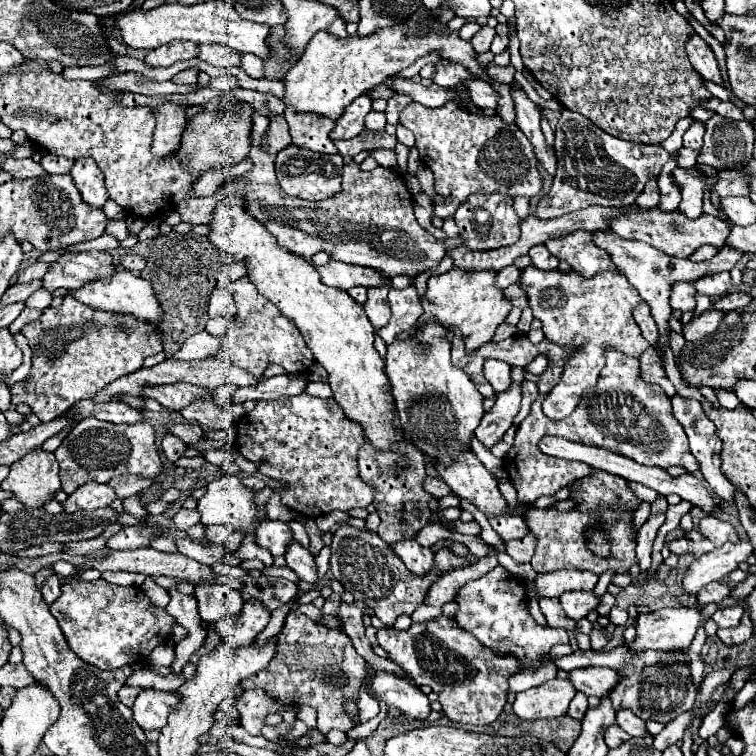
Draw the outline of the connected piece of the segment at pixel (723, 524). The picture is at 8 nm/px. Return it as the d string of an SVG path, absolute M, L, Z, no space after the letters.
M705 517L705 519L701 519L699 531L701 531L709 541L713 541L717 547L721 547L721 545L727 543L727 541L733 541L733 543L739 541L739 535L737 535L735 527L733 527L731 523L727 523L727 521L717 519L717 517Z

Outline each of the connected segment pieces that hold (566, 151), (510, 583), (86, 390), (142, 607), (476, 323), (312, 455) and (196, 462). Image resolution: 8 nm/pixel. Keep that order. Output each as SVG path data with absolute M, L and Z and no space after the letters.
M569 109L561 111L555 127L555 155L557 173L551 191L539 201L535 217L553 219L589 205L623 207L635 203L649 179L655 179L661 167L671 159L661 145L643 145L607 135L597 125L589 123L581 113Z
M501 565L483 575L481 579L465 585L455 601L459 603L457 611L457 625L465 631L469 631L483 647L491 649L495 655L513 655L519 659L519 649L523 651L521 663L525 663L527 669L541 667L545 661L545 655L549 649L557 643L569 643L569 635L565 629L553 629L553 627L541 627L535 623L535 619L529 615L527 609L527 597L525 597L525 585L511 575Z
M65 295L61 307L47 307L43 315L27 323L21 333L33 349L33 367L25 381L17 381L11 391L11 403L27 403L45 423L73 407L81 399L91 399L99 389L117 377L143 367L143 359L163 351L161 333L133 317L91 309L71 295Z
M105 579L61 585L61 597L51 605L51 613L59 621L69 649L99 669L145 661L153 647L169 635L169 623L175 623L165 609L151 605L139 587L121 587Z
M451 269L443 275L431 277L427 281L427 291L421 297L421 305L423 305L425 313L417 321L415 331L421 329L429 319L435 319L437 323L441 323L447 329L449 337L453 337L455 331L459 331L465 341L465 351L473 353L483 343L491 341L497 325L505 321L505 317L511 309L511 303L503 297L501 289L497 289L493 285L493 281L495 281L495 271L465 273L463 269L459 269L459 271Z
M309 393L277 401L257 401L255 409L237 421L235 447L253 461L259 473L285 485L283 505L303 517L321 517L331 511L367 507L373 487L359 477L357 449L363 443L361 427L341 415L337 401L319 399Z
M197 455L197 457L181 457L177 463L177 467L185 467L185 469L199 469L205 465L205 457Z

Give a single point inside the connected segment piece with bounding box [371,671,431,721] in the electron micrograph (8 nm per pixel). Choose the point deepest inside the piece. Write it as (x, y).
(398, 694)

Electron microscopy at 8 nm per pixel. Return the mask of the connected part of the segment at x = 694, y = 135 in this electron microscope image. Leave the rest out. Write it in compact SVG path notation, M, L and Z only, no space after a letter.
M701 121L693 123L683 135L683 147L699 151L703 147L703 133L705 133L705 125Z

